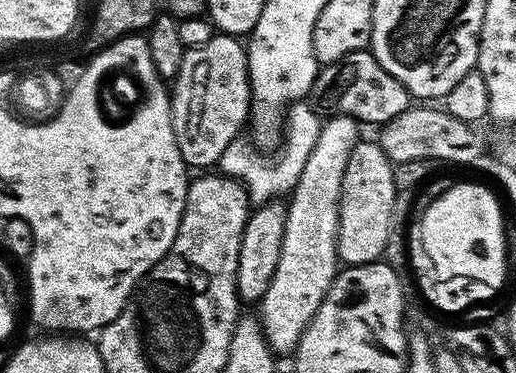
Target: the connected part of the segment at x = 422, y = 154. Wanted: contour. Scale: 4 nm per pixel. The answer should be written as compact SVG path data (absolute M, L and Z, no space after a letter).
M412 105L400 117L381 124L382 131L376 136L376 142L382 152L397 165L404 161L432 159L442 163L478 163L486 155L486 143L478 132L477 126L452 117L444 109L438 111L434 105Z

